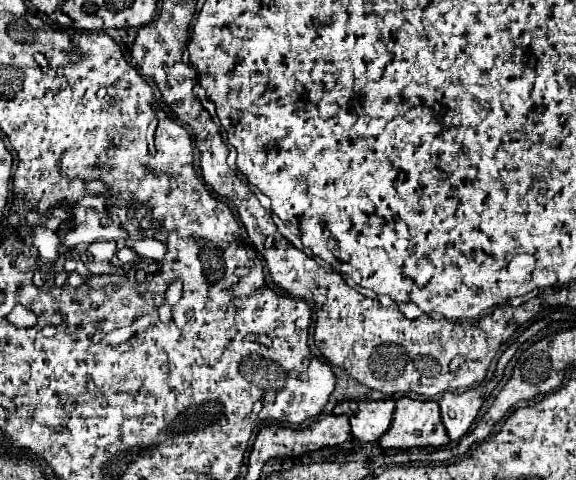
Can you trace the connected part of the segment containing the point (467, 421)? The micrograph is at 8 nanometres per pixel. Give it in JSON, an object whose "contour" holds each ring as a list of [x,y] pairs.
{"contour":[[[474,387],[462,393],[450,393],[450,391],[444,393],[438,405],[442,413],[442,423],[452,441],[458,441],[470,429],[482,403],[484,403],[484,397]]]}

